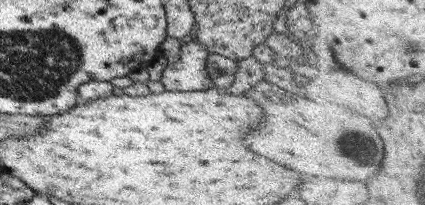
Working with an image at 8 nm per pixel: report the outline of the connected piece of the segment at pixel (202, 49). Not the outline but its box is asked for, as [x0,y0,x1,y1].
[159,40,214,92]

